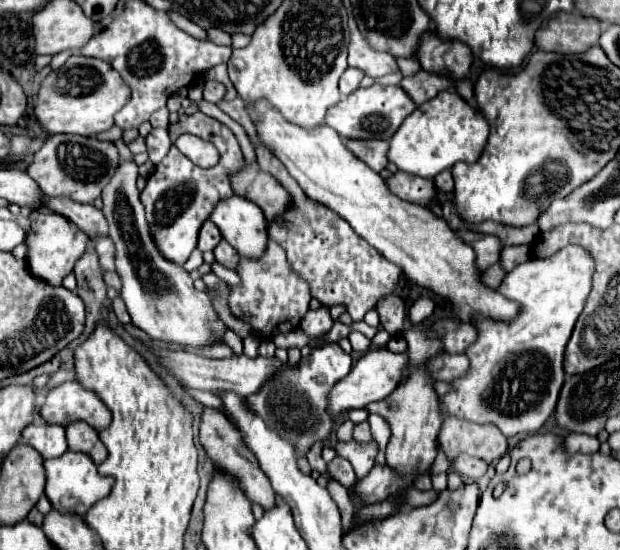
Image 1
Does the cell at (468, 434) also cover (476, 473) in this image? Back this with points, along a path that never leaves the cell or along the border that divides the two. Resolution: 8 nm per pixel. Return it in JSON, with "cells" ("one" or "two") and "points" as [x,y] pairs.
{"cells":"two","points":[[452,464],[453,460],[456,458],[456,455],[463,453],[480,458],[481,460],[487,462],[489,466]]}

